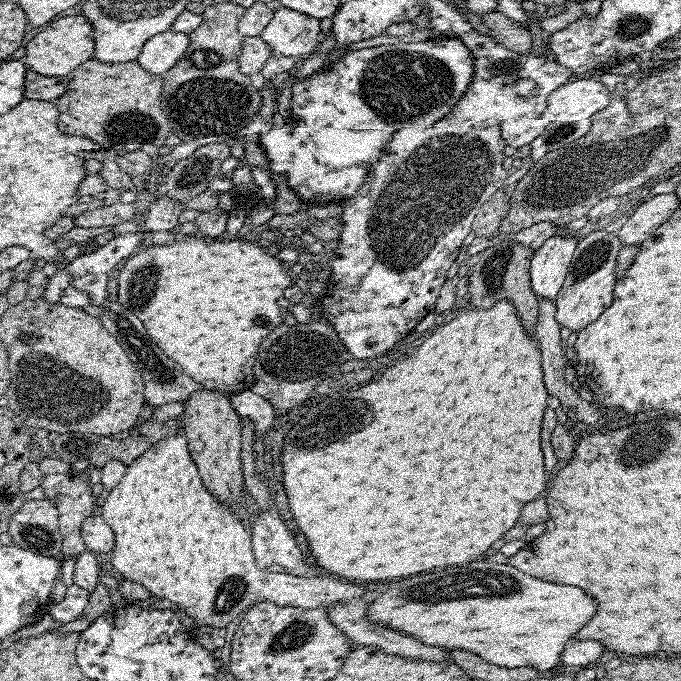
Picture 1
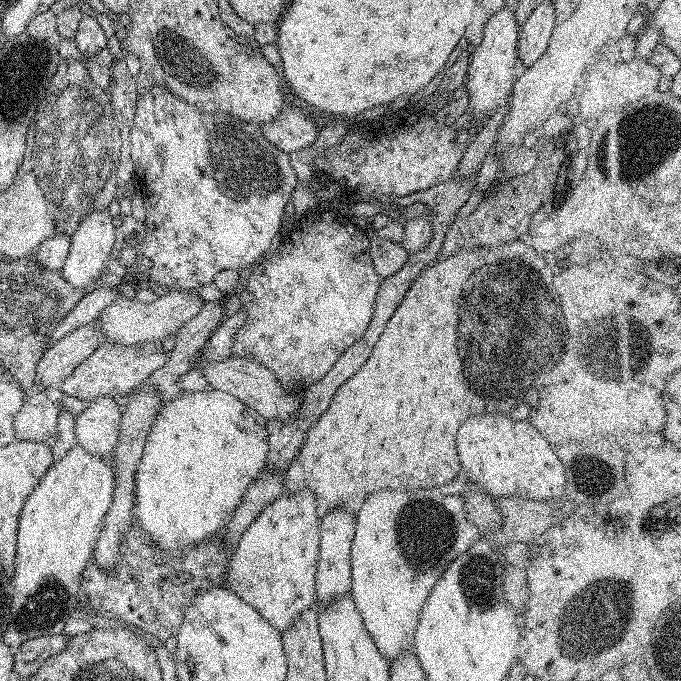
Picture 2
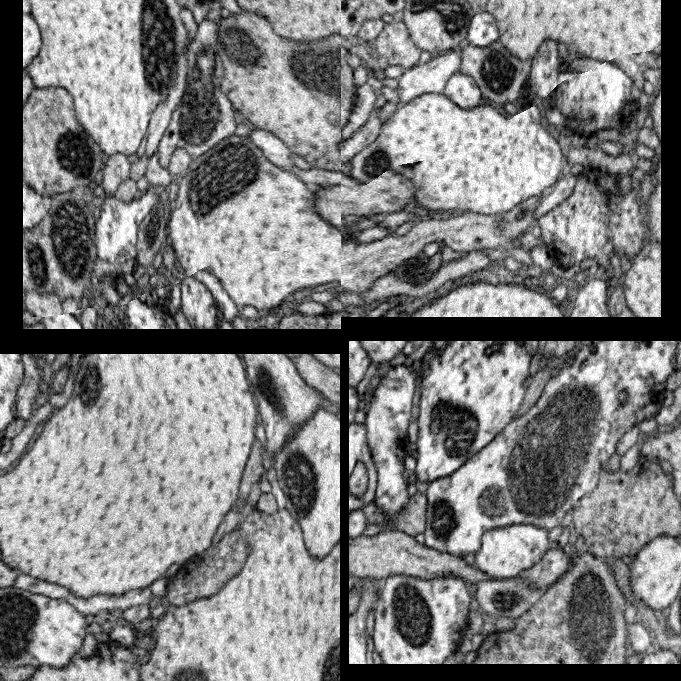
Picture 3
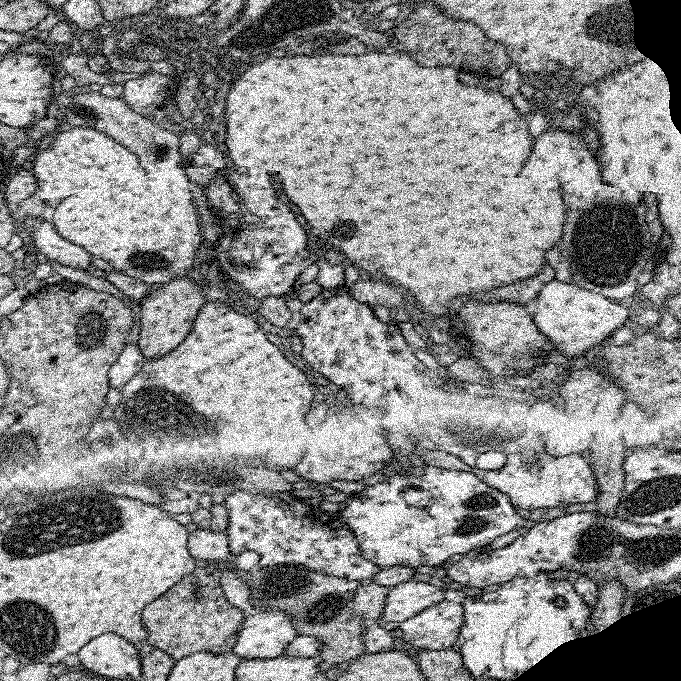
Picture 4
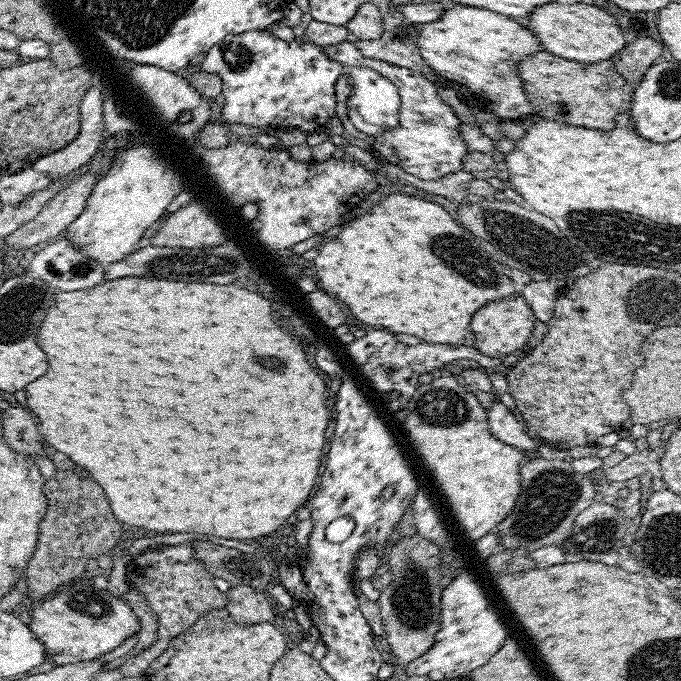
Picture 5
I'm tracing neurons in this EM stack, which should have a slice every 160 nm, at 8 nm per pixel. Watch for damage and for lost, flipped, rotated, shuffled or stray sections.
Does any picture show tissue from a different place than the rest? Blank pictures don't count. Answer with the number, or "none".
2

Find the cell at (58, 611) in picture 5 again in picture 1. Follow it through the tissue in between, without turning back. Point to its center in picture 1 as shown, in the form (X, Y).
(518, 626)

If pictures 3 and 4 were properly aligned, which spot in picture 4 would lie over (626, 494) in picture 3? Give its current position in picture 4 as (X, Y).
(487, 341)

